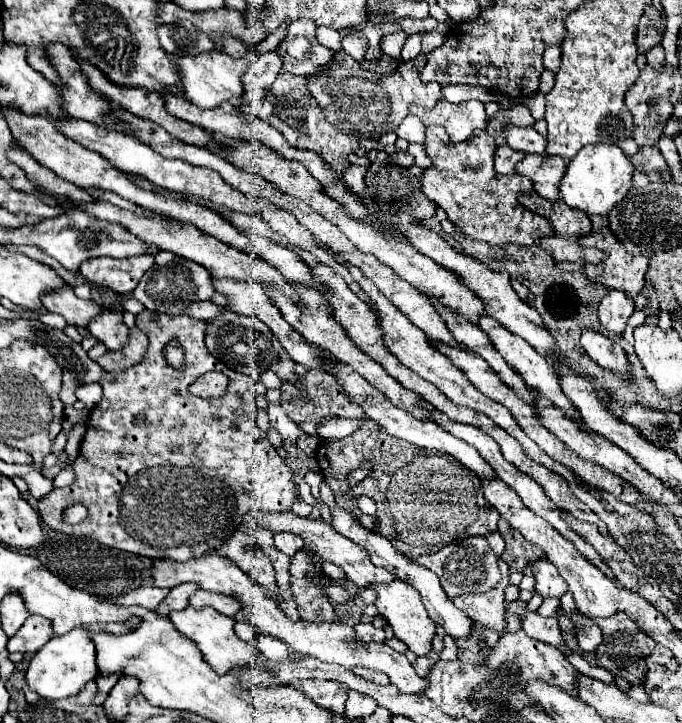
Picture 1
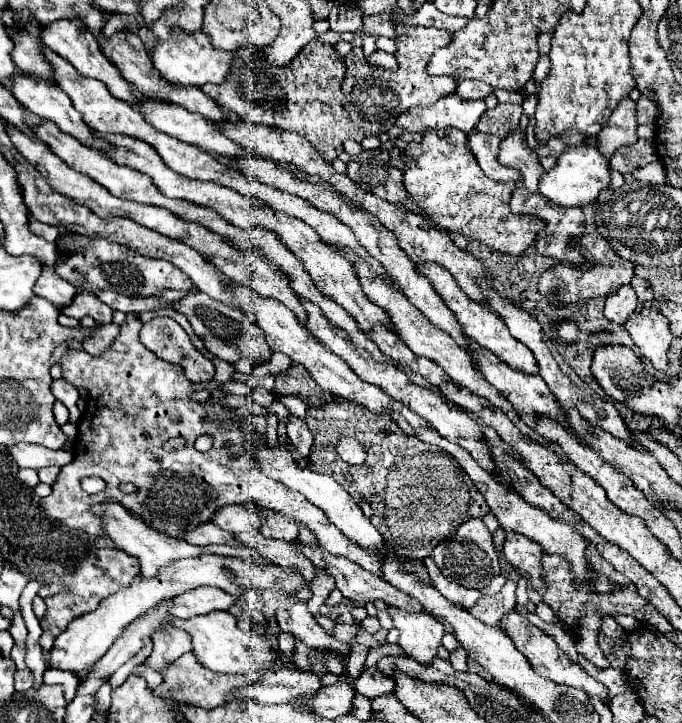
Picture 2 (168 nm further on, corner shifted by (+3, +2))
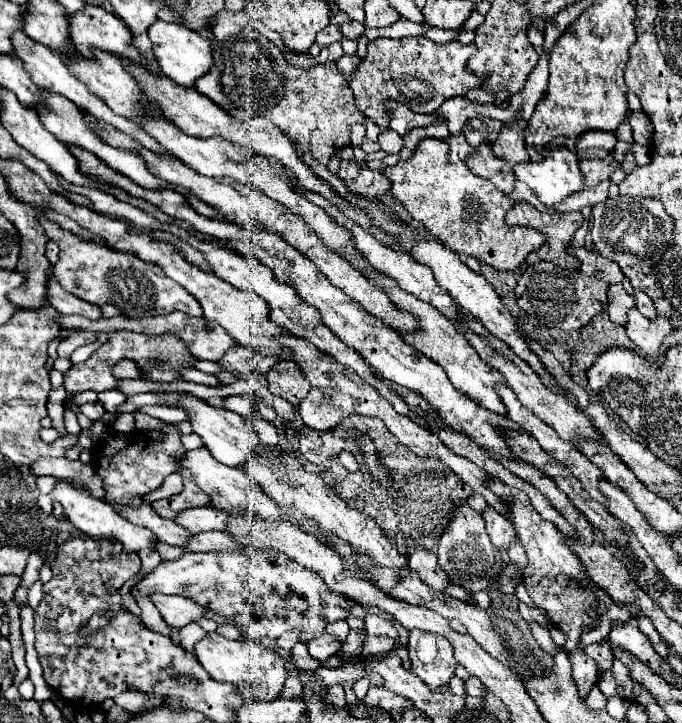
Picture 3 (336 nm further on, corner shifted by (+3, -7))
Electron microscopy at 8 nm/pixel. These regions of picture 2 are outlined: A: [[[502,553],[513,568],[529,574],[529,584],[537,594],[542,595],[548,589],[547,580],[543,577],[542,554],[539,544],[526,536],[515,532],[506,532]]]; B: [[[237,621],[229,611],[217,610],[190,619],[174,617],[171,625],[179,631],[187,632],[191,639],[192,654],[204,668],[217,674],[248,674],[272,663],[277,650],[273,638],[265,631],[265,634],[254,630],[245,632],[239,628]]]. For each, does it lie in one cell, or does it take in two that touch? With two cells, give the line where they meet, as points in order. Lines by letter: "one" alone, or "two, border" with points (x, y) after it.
A: one
B: one

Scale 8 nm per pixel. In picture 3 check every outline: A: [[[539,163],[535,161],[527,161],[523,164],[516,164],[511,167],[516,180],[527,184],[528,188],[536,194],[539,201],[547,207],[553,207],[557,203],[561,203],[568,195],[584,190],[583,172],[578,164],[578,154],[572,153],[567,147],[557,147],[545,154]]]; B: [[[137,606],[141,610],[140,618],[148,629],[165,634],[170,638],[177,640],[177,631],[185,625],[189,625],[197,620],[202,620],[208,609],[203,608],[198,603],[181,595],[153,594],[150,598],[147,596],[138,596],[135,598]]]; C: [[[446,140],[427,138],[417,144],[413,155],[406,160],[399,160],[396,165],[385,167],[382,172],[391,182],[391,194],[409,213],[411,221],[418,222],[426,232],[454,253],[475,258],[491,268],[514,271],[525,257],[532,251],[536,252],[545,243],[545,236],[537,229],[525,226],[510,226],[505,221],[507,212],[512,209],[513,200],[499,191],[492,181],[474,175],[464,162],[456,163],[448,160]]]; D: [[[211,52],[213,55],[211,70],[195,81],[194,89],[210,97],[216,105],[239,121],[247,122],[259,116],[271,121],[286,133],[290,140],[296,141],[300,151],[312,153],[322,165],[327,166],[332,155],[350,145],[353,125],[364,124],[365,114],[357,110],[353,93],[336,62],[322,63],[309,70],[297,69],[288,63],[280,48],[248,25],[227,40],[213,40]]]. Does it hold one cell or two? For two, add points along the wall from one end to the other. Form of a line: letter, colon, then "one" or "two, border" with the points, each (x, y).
A: one
B: two, border (150, 598), (160, 616), (170, 626), (176, 628)
C: one
D: one

